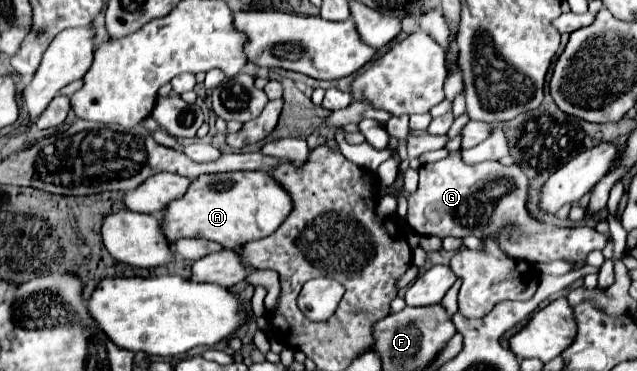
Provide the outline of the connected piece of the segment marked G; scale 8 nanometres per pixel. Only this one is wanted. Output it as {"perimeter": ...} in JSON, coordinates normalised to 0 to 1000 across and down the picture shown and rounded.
{"perimeter":[[[710,407],[700,429],[684,434],[684,439],[669,439],[659,450],[659,499],[650,520],[644,520],[641,536],[641,574],[637,574],[637,601],[644,606],[647,623],[653,623],[656,633],[684,633],[684,639],[732,639],[732,633],[744,633],[744,639],[766,639],[776,633],[794,612],[807,612],[801,617],[801,633],[791,633],[788,650],[788,671],[797,687],[826,698],[832,709],[857,709],[857,704],[870,704],[870,698],[895,698],[904,704],[904,725],[914,720],[917,693],[932,677],[932,671],[948,671],[954,655],[954,639],[939,628],[936,617],[914,606],[914,612],[876,612],[876,606],[860,606],[854,596],[845,596],[832,580],[826,547],[829,547],[829,504],[832,488],[826,482],[826,472],[819,466],[816,450],[804,445],[794,450],[785,434],[760,434],[750,445],[732,445],[722,423],[719,407]]]}

